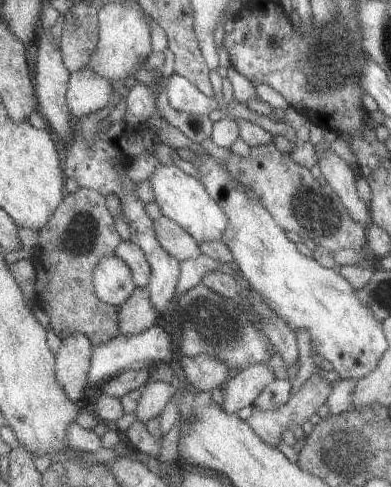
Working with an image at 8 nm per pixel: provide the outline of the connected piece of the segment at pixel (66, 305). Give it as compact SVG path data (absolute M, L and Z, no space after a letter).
M77 188L59 202L53 216L39 232L37 248L31 258L37 272L35 304L47 312L55 336L63 340L73 332L81 332L89 336L91 346L115 338L119 334L117 308L101 302L91 284L91 272L99 258L113 256L121 242L113 216L105 208L105 196L89 188Z

